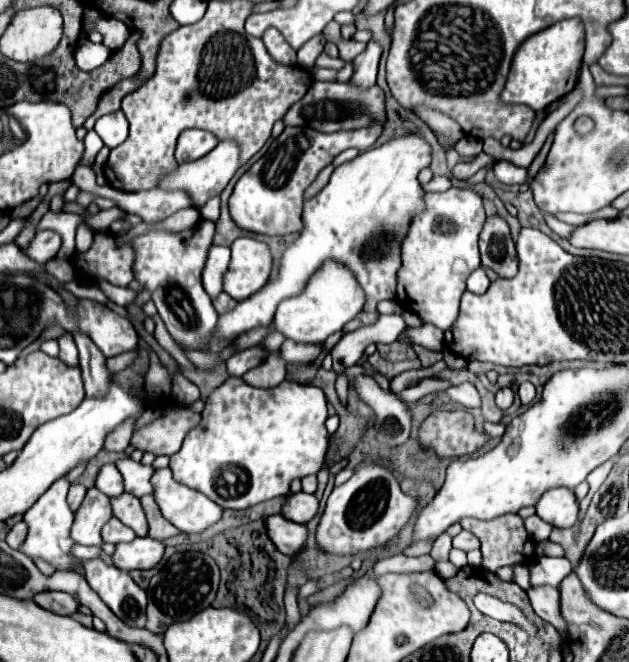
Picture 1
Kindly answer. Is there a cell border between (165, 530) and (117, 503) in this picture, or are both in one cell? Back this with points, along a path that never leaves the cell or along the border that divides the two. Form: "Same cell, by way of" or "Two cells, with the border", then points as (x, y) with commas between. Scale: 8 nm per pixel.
Two cells, with the border (140, 499), (140, 504), (143, 506), (144, 514), (146, 515), (148, 521), (148, 535)

